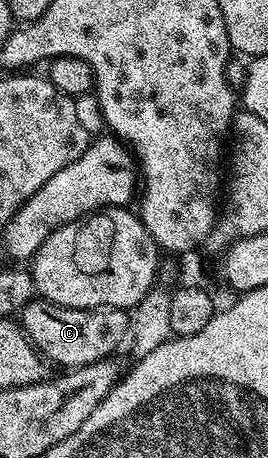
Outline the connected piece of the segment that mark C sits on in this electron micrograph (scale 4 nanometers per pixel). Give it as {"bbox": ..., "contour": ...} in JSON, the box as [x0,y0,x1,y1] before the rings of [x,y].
{"bbox":[18,298,130,370],"contour":[[[34,298],[19,313],[18,320],[45,361],[65,364],[68,370],[109,359],[111,352],[130,336],[130,316],[122,308],[67,308]]]}

